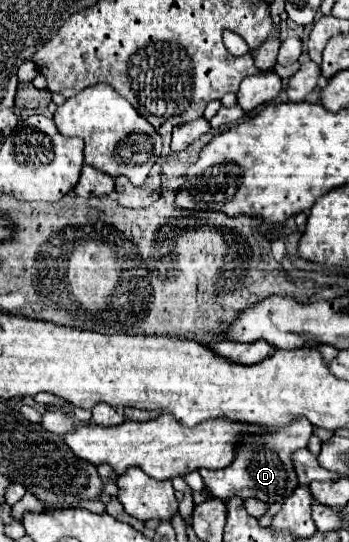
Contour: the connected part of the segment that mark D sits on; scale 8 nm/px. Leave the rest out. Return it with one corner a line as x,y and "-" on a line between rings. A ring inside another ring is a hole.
295,419
291,425
279,427
279,431
273,431
265,437
257,437
257,435
247,437
241,445
237,445
237,455
229,467
219,471
209,471
209,469
199,471
207,491
211,493
211,497
217,497
223,501
227,501
233,495
239,495
243,499
253,497
265,503
277,503
287,499
293,493
293,489
297,489
299,485
293,463
291,463
291,453
307,447
311,433
313,433
313,427
307,419

